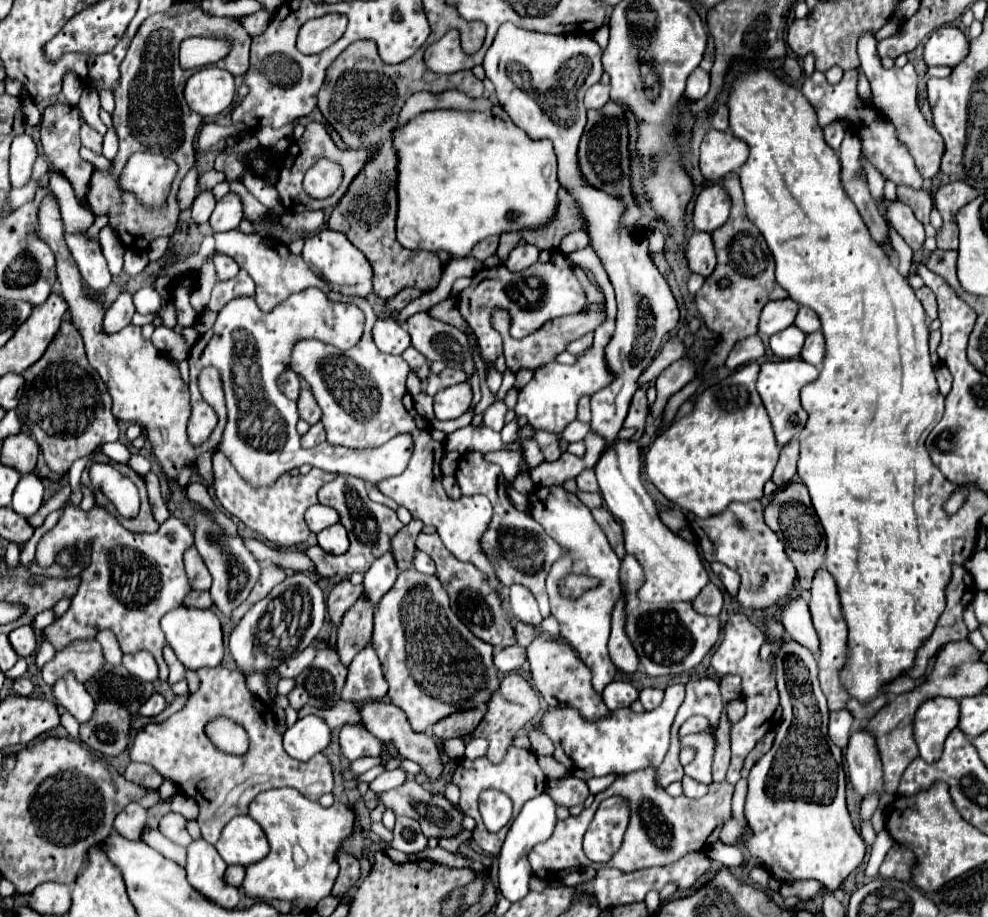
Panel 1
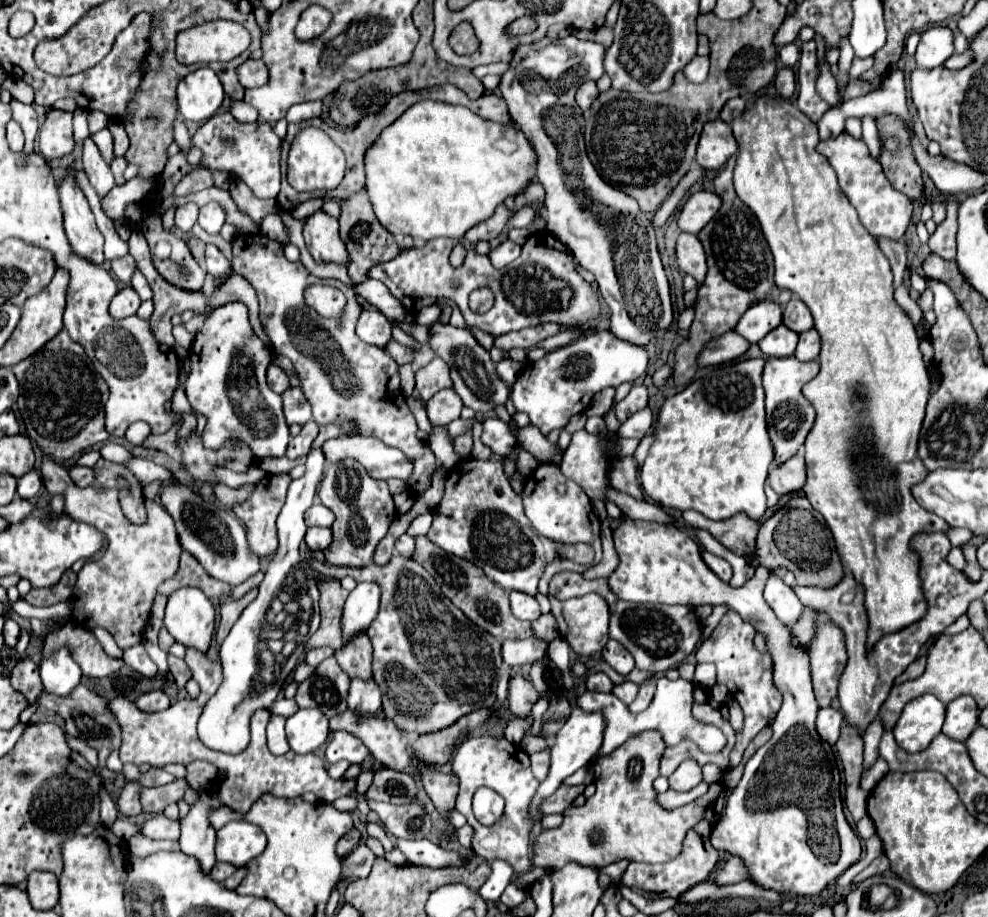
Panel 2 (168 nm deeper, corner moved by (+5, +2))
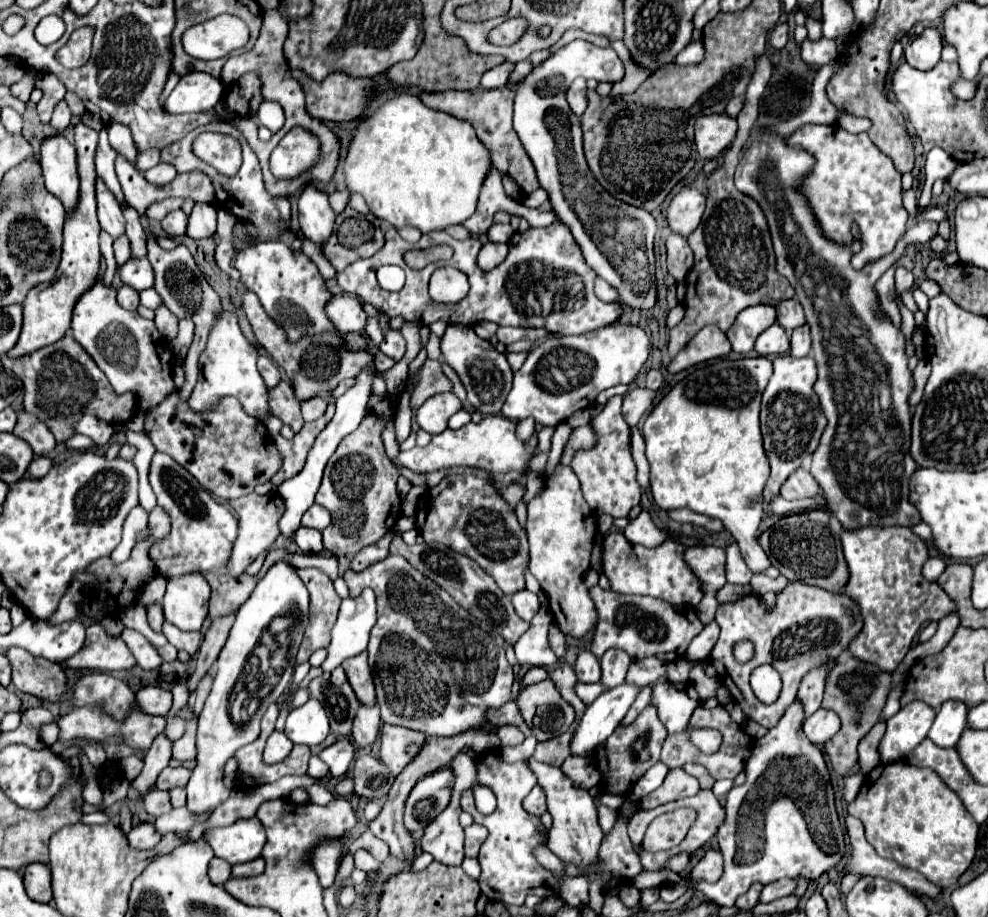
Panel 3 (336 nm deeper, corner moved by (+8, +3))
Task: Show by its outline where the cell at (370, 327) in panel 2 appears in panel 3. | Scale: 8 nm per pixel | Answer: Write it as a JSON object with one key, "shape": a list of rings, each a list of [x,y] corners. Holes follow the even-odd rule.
{"shape":[[[336,295],[332,303],[328,303],[328,317],[342,333],[362,333],[368,321],[362,301],[350,295]]]}

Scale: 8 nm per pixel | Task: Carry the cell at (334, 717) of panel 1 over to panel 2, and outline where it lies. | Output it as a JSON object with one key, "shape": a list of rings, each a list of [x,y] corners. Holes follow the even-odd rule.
{"shape":[[[347,710],[331,718],[331,730],[347,730],[359,736],[375,760],[391,770],[405,770],[409,766],[409,740],[387,718],[363,718]]]}

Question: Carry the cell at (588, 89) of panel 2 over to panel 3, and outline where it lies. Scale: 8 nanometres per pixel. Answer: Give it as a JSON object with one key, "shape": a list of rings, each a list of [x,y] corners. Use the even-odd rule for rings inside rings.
{"shape":[[[576,79],[572,83],[572,87],[568,87],[568,91],[566,91],[566,99],[568,99],[568,105],[572,107],[572,111],[576,111],[576,115],[582,115],[588,105],[586,79]]]}

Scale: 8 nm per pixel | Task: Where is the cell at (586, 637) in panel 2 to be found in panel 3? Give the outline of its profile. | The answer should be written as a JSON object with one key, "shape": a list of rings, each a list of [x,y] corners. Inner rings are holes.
{"shape":[[[558,465],[556,471],[544,479],[538,495],[528,501],[526,531],[530,541],[530,573],[538,579],[548,597],[556,625],[566,635],[582,639],[586,633],[594,631],[598,623],[596,605],[582,581],[584,573],[590,569],[598,525],[596,513],[584,501],[580,481],[570,467]]]}

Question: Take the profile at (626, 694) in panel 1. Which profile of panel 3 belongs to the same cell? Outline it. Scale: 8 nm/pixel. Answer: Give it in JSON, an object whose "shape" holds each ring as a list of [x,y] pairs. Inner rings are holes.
{"shape":[[[582,651],[576,659],[576,665],[574,665],[574,671],[576,671],[576,677],[578,681],[582,683],[598,683],[600,681],[600,663],[596,659],[596,655],[592,655],[590,651]]]}

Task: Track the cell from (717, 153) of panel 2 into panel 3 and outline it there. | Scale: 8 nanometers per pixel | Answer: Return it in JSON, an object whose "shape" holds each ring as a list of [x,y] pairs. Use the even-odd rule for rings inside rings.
{"shape":[[[706,115],[696,119],[696,149],[700,159],[716,159],[736,137],[736,119],[722,115]]]}

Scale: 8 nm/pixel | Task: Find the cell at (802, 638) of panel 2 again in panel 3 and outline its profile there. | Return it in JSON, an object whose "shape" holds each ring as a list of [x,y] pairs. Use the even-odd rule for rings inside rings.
{"shape":[[[790,583],[778,595],[772,613],[766,613],[758,595],[748,595],[740,603],[720,605],[716,611],[716,621],[720,625],[720,637],[708,659],[718,673],[726,673],[722,675],[724,681],[726,677],[730,679],[732,697],[742,707],[744,715],[766,729],[772,729],[788,703],[792,703],[804,673],[808,673],[812,667],[818,667],[820,663],[826,663],[828,659],[838,657],[846,649],[852,635],[860,631],[860,615],[854,617],[854,603],[846,595],[828,593],[820,587],[798,583]],[[740,641],[750,641],[754,645],[754,657],[748,663],[738,663],[734,659],[734,645]],[[764,663],[772,665],[782,677],[782,693],[776,703],[770,705],[758,701],[748,683],[750,673]]]}

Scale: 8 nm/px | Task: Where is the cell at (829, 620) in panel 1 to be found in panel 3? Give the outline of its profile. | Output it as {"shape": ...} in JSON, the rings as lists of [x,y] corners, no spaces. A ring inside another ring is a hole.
{"shape":[[[828,661],[820,667],[814,667],[810,669],[802,683],[800,683],[800,689],[798,689],[798,699],[804,703],[806,707],[806,715],[812,715],[814,711],[820,709],[820,703],[822,703],[822,693],[824,693],[824,683],[826,683],[826,677],[832,669],[836,661]]]}

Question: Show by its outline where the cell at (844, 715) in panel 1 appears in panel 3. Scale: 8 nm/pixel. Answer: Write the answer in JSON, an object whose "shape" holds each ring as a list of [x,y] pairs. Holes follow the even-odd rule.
{"shape":[[[818,709],[804,721],[804,733],[814,745],[824,745],[840,731],[840,719],[830,709]]]}

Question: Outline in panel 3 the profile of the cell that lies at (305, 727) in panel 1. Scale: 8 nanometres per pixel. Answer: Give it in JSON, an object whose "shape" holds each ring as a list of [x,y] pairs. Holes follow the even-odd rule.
{"shape":[[[308,699],[302,707],[290,711],[286,717],[286,737],[292,743],[302,743],[302,745],[320,745],[326,735],[330,733],[328,725],[328,715],[316,699]]]}

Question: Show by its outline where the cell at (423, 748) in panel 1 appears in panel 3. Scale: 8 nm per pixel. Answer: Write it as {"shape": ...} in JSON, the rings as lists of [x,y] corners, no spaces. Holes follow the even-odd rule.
{"shape":[[[450,797],[448,807],[424,829],[422,849],[440,863],[460,865],[464,859],[464,829],[458,823],[460,813],[460,799],[452,801]]]}

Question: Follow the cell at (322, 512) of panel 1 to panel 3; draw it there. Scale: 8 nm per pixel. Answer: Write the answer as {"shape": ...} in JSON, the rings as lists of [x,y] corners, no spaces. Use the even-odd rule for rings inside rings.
{"shape":[[[316,503],[302,517],[302,525],[304,527],[312,527],[312,529],[318,529],[318,531],[326,529],[330,525],[330,521],[332,521],[330,511],[324,509],[322,505],[316,505]]]}

